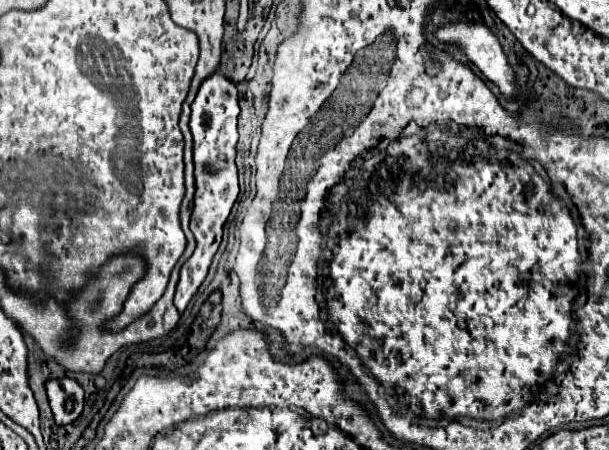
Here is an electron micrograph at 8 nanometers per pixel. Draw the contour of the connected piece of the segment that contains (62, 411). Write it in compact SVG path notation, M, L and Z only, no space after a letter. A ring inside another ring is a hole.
M72 378L48 380L46 394L50 400L50 408L54 412L56 424L70 424L74 422L84 406L84 390Z

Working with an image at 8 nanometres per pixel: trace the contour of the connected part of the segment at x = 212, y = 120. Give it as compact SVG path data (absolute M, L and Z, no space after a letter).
M220 70L206 78L198 90L196 100L192 102L192 118L190 118L190 130L194 136L194 208L190 218L190 230L196 238L196 250L194 254L184 262L180 270L180 282L176 288L174 304L178 312L184 312L190 298L198 290L198 286L204 282L210 262L220 246L222 240L222 226L230 216L230 210L238 198L238 168L234 164L236 158L236 142L238 142L238 130L236 130L236 118L238 118L238 92L236 84L220 74Z

